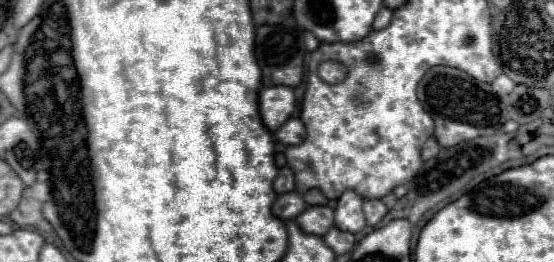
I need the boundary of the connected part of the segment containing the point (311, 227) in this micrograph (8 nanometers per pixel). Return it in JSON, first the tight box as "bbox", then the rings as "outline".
{"bbox":[296,206,334,236],"outline":[[[308,206],[296,222],[306,234],[324,236],[334,226],[334,210],[328,206]]]}

